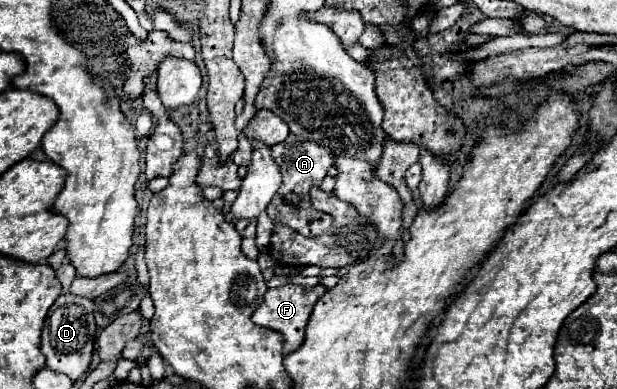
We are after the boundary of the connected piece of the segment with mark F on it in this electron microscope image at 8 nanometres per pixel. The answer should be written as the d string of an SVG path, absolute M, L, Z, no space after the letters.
M284 284L280 288L268 290L264 296L262 306L252 314L252 322L270 330L276 330L284 336L284 354L294 352L300 344L302 344L302 336L304 336L304 328L306 328L309 316L316 304L316 300L320 296L324 296L326 288L322 284L314 286L314 288L302 288L296 284Z

